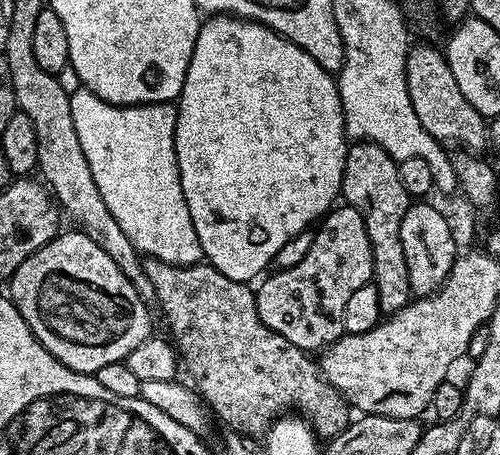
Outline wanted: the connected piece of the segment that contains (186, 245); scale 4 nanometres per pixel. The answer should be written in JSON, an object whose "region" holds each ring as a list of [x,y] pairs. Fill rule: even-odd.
{"region":[[[85,89],[70,91],[72,105],[72,125],[76,125],[76,137],[80,137],[80,149],[84,149],[84,158],[88,160],[88,169],[92,169],[92,177],[96,181],[96,189],[100,189],[100,197],[104,197],[104,205],[108,205],[108,213],[116,217],[116,225],[124,229],[128,241],[137,249],[138,254],[151,259],[159,259],[168,265],[177,267],[191,267],[193,263],[203,262],[204,256],[200,249],[200,241],[196,237],[196,228],[192,225],[192,216],[188,213],[188,201],[184,201],[184,189],[180,189],[180,169],[176,165],[176,117],[178,108],[173,102],[169,103],[141,103],[135,107],[117,107],[105,103],[96,93]]]}

